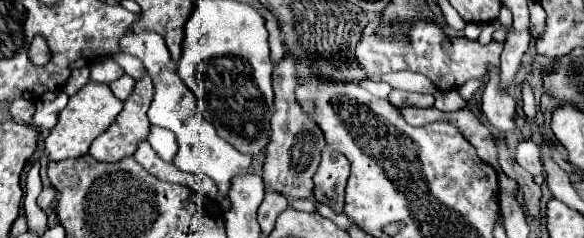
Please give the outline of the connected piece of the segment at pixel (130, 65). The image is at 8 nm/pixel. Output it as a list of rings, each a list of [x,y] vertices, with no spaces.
[[[115,53],[115,55],[101,55],[101,57],[113,59],[113,61],[115,61],[127,75],[131,75],[133,79],[135,79],[135,77],[141,77],[141,73],[143,73],[143,65],[139,63],[139,59],[135,59],[135,57],[131,57],[131,55]]]

